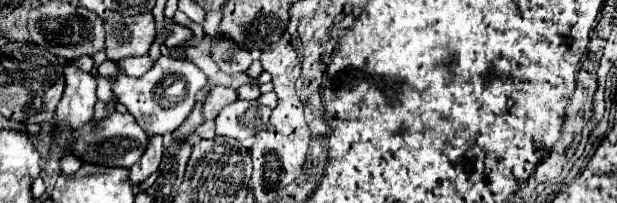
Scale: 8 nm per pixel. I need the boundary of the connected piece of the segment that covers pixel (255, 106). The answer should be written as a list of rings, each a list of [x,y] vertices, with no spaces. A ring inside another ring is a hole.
[[[235,101],[215,117],[215,133],[243,141],[261,131],[269,121],[271,109],[259,101]]]

